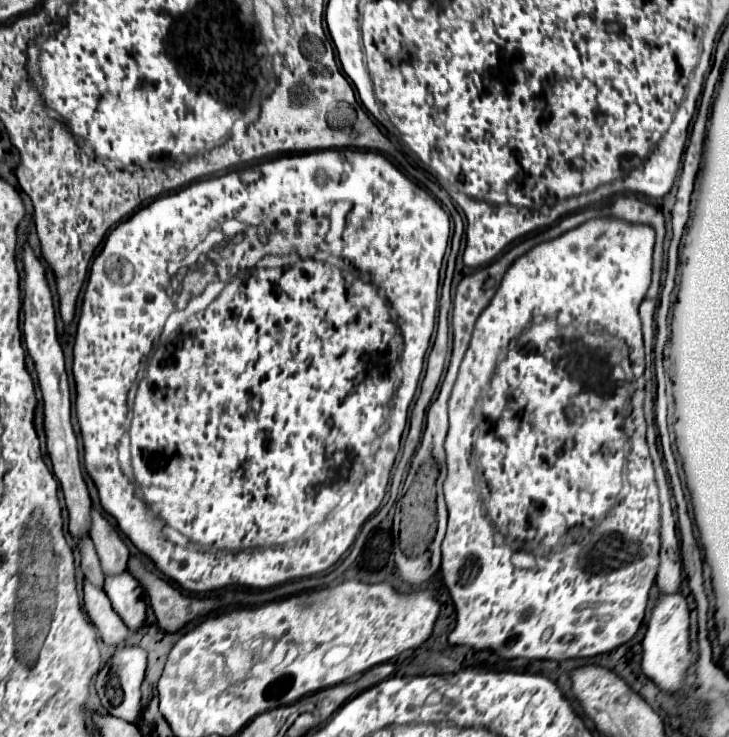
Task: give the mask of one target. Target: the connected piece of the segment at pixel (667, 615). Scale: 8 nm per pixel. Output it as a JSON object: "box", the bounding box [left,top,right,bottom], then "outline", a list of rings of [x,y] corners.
{"box":[642,593,690,691],"outline":[[[658,593],[642,647],[642,671],[650,679],[654,679],[664,691],[680,689],[686,669],[690,665],[690,611],[682,593]]]}

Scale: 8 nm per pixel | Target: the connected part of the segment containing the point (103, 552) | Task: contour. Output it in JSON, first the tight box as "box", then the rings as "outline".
{"box":[90,509,130,573],"outline":[[[96,509],[90,511],[90,539],[94,541],[104,573],[120,573],[126,569],[130,555],[128,547],[118,531]]]}

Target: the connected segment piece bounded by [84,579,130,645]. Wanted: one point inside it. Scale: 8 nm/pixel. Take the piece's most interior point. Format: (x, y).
(112, 629)

